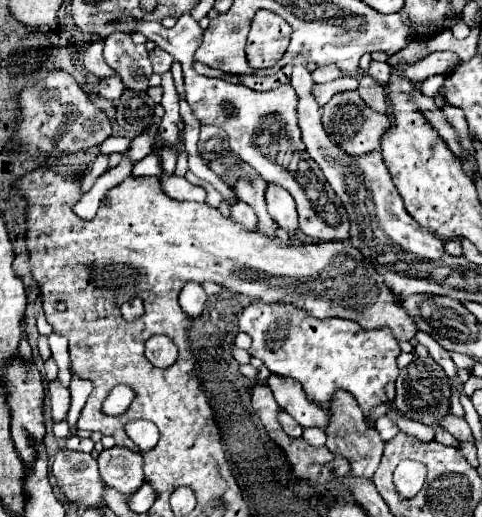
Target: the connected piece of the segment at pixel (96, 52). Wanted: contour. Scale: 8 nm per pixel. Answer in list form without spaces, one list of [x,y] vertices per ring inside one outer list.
[[[102,39],[92,41],[92,45],[86,49],[83,57],[84,67],[99,79],[103,79],[114,74],[114,70],[106,63],[102,57]]]

